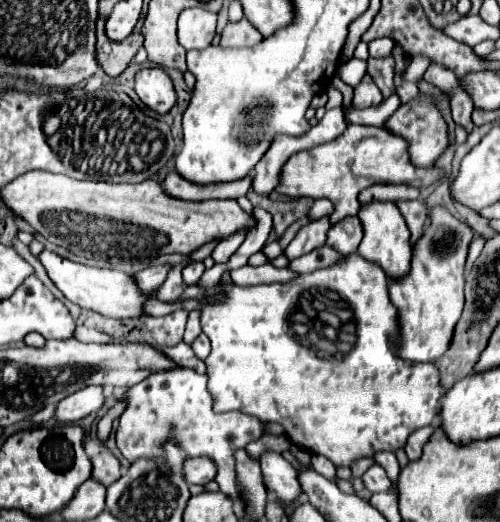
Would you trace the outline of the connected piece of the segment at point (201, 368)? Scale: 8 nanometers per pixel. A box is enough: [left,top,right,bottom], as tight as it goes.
[160,344,206,374]

